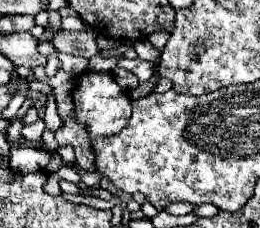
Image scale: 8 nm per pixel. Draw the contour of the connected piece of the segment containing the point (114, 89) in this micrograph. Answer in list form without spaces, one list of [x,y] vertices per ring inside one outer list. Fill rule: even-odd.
[[[87,71],[77,79],[77,85],[71,93],[75,103],[75,121],[85,127],[91,139],[95,137],[111,137],[115,133],[121,133],[121,129],[131,119],[131,99],[129,95],[115,83],[113,75],[109,71],[95,73]]]

